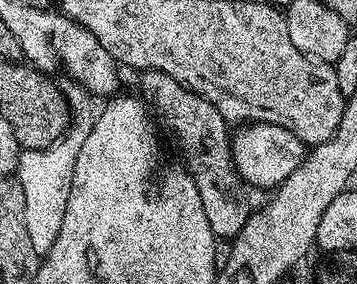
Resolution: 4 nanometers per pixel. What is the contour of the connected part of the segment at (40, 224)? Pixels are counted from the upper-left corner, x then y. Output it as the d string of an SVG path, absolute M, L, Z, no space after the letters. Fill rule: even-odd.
M89 120L71 124L70 128L46 149L23 149L18 164L17 179L20 187L24 187L24 215L28 226L28 236L32 239L32 251L44 255L56 243L56 235L60 235L60 223L64 223L64 207L68 207L68 191L72 191L72 171L76 167L76 155L80 155L80 147L88 139Z

